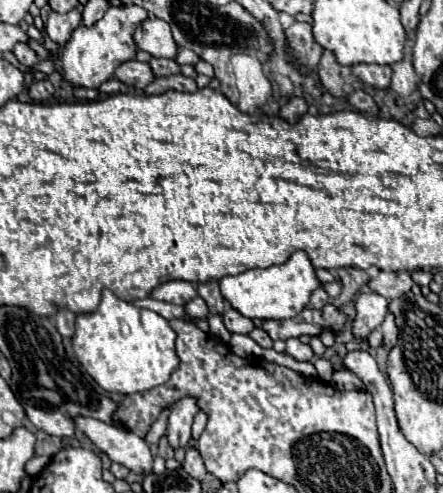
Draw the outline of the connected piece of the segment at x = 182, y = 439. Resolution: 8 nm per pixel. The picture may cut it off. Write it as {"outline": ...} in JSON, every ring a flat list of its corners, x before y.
{"outline":[[183,398,173,406,173,410,169,414,169,422,167,422,167,440,173,450,185,448,189,444,191,424,193,424,193,416,197,412,199,412,199,408,193,398]]}

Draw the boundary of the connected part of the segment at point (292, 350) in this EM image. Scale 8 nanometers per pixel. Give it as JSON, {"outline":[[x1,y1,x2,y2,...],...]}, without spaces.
{"outline":[[291,338,289,340,289,356,295,358,297,362,309,362,309,360,313,360,315,354,307,344,301,344,297,338]]}

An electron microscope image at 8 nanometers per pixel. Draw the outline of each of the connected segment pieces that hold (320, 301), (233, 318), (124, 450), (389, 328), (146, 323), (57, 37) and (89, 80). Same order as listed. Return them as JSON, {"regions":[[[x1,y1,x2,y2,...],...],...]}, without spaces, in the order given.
{"regions":[[[319,286,319,288,311,294,309,308,321,308,321,306,325,306,327,302,331,302,331,298,329,298,329,296,327,296,327,292,323,290,323,286]],[[225,308,223,324,231,334,249,334,255,328,251,320,245,320,245,316,241,316,239,312,233,312,233,308]],[[85,416,75,418,75,428,81,430,101,452,105,452,111,462,119,462,137,474,151,472,153,458,149,446,143,438,135,436,133,432]],[[387,314,383,324,381,324,381,332,383,332,383,348,393,348,393,344,397,342,397,326,395,326,395,320,393,320,393,314]],[[107,288,103,290,101,304,95,312,77,314,71,342,85,372,107,392,135,394,151,390,165,384,179,366,175,354,175,332,169,322,151,310,131,306]],[[73,10,73,12,67,12,67,14,57,14,57,12,51,12,47,22,45,22,45,32,47,36,57,42,59,46,63,46,71,32,81,24,81,14,79,10]],[[111,6,105,16,93,26,79,26,71,40,61,48,61,68,63,80,79,88,99,88,103,82,113,78,113,70,135,58,137,46,133,42,133,30,139,22,147,18,147,12,141,6]]]}

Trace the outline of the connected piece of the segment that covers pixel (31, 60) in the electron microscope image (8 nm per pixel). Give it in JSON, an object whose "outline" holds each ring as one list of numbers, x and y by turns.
{"outline":[[17,44,15,50,13,50,13,54,15,54,15,58,17,58,23,66,33,66,33,64,39,60,37,54,35,54,27,44]]}

